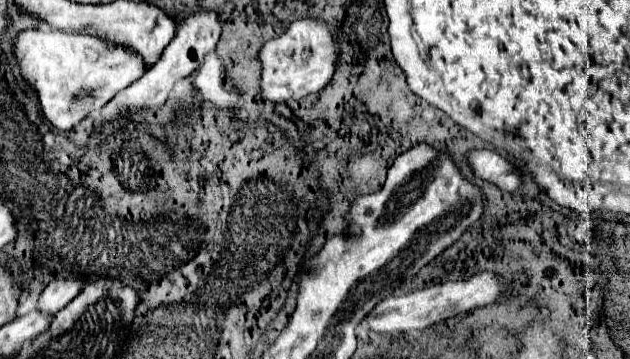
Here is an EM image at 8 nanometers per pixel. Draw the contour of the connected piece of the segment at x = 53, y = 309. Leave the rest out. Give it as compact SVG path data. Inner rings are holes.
M58 278L44 288L36 302L36 310L42 314L56 314L66 306L66 302L70 302L70 298L74 298L74 294L78 294L80 288L82 282L76 278Z

